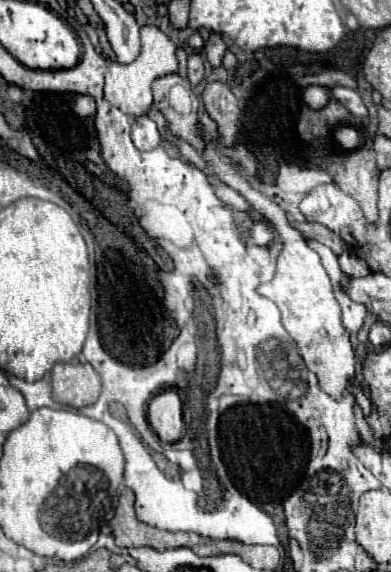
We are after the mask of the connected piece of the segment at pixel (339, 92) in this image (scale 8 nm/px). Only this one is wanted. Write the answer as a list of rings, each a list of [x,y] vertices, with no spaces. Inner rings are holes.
[[[335,86],[335,88],[331,90],[331,94],[333,94],[333,98],[337,98],[351,114],[363,116],[363,118],[369,116],[369,114],[367,114],[367,106],[363,104],[359,92],[355,92],[355,90],[351,90],[351,88],[345,88],[345,86]]]

